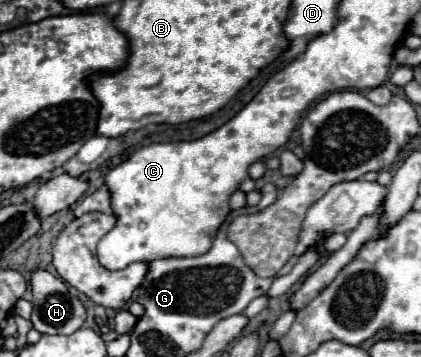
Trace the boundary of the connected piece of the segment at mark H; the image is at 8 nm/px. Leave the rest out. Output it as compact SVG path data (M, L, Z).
M35 271L31 275L31 287L33 287L33 303L35 303L35 309L33 309L33 315L31 315L31 323L33 327L39 331L39 333L47 333L47 335L71 335L75 333L83 321L85 321L85 307L81 305L81 301L71 295L67 291L67 285L51 275L49 271Z

